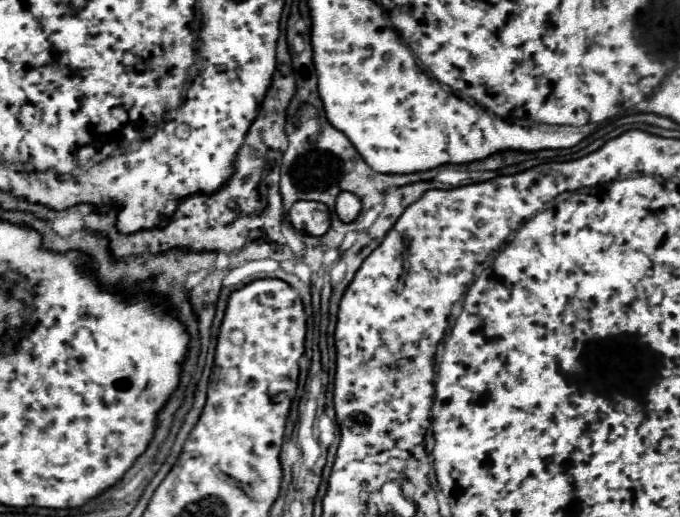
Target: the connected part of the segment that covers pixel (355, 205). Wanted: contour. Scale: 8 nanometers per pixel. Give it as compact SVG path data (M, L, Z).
M341 192L337 196L337 216L343 222L355 222L355 218L361 212L361 200L355 194L349 192Z

